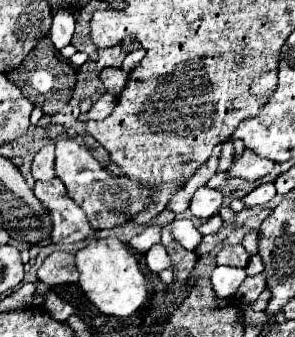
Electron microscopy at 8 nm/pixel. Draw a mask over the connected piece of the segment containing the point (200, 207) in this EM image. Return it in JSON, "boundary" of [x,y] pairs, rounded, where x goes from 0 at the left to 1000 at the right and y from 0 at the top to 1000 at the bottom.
{"boundary":[[[685,552],[664,564],[664,576],[651,588],[644,629],[664,647],[712,647],[712,641],[739,635],[753,599],[759,599],[759,576],[746,564],[719,564],[705,552]]]}

